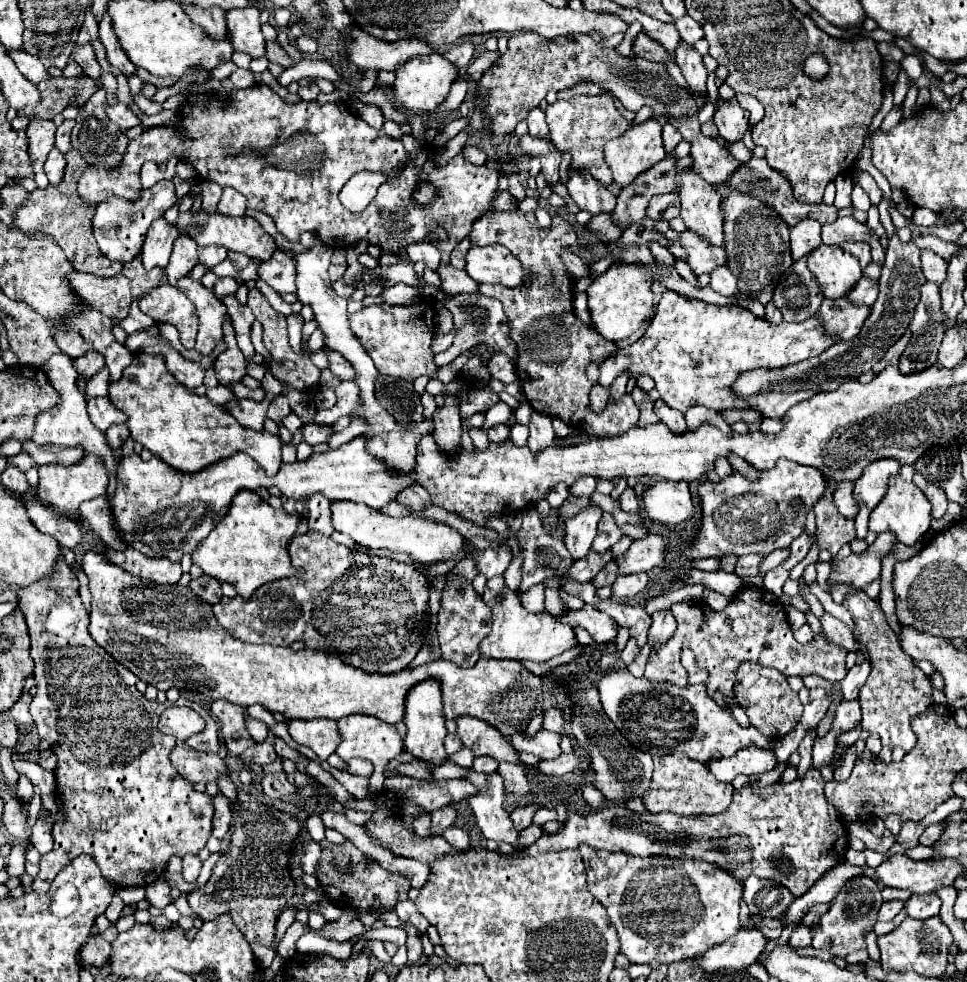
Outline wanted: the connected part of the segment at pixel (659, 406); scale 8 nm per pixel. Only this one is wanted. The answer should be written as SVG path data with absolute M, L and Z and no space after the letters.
M662 399L654 403L654 413L658 415L658 419L668 425L668 429L672 433L684 433L686 431L686 421L684 421L684 415L678 413L678 411L672 411Z

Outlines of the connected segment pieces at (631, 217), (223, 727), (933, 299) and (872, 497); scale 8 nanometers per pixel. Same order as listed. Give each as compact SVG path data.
M664 159L658 165L654 165L654 169L640 173L626 189L622 189L622 193L616 199L616 209L612 213L614 225L626 231L630 225L644 217L646 203L652 195L676 191L674 171L674 161Z
M218 699L218 701L212 703L210 711L220 723L220 733L224 737L224 745L226 745L228 753L240 755L246 747L254 745L254 741L250 739L250 735L246 731L244 709L242 707L230 705L230 701Z
M934 283L922 285L922 299L916 305L916 313L910 323L912 339L910 345L904 349L898 365L904 375L924 371L936 363L938 345L944 337L938 289L940 287Z
M882 459L882 461L874 461L870 463L864 471L862 477L854 483L854 501L866 503L866 507L872 511L880 499L886 493L886 485L888 485L888 477L898 473L900 463L898 461L890 461L890 459Z

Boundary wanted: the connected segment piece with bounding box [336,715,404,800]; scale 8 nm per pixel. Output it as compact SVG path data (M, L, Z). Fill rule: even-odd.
M350 715L346 719L338 719L336 723L338 723L338 733L342 737L342 741L336 749L338 757L342 761L350 761L352 757L362 757L362 759L368 759L374 763L374 772L369 779L370 786L367 798L375 800L383 789L385 780L383 773L386 763L404 751L402 737L398 735L398 731L392 725L378 721L376 717L370 717L370 715Z

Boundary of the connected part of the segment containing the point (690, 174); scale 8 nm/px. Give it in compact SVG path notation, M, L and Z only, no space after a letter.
M686 167L680 173L678 197L682 203L680 217L686 227L706 237L712 245L722 245L722 215L720 215L720 195L714 185L706 183L694 167Z

